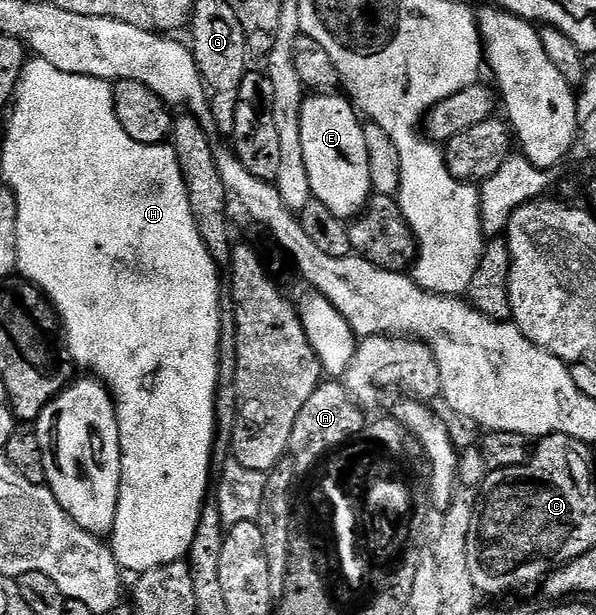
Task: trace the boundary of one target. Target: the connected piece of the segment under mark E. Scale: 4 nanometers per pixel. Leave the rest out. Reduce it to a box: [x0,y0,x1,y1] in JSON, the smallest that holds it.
[300,92,373,220]

